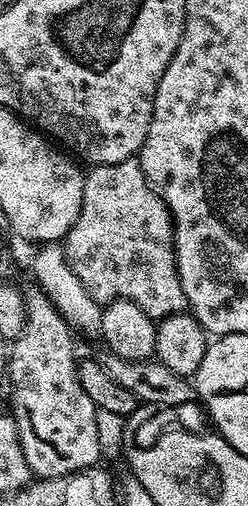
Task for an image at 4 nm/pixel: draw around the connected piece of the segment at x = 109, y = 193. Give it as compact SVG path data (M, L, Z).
M136 158L115 165L93 165L88 168L83 185L83 205L75 225L65 234L63 248L66 261L86 287L91 298L99 304L115 299L126 299L154 321L168 315L180 315L186 310L183 285L177 272L177 258L173 248L173 216L160 193L147 181L140 162Z

